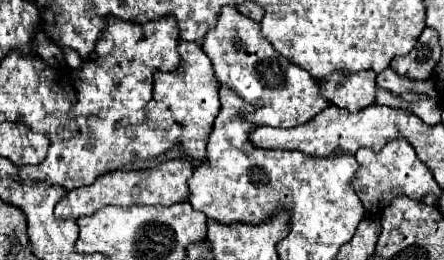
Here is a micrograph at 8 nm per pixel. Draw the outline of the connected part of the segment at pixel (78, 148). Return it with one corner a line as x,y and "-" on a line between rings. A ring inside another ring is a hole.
152,97
145,109
146,115
139,124
125,124
115,122
109,124
101,118
89,118
89,122
81,128
81,132
69,140
53,142
49,146
47,158
37,166
23,166
19,168
19,180
23,182
47,182
63,186
65,190
75,190
81,186
89,186
97,176
109,172
127,168
135,162
157,158
179,144
179,138
183,134
183,126
177,124
171,116
171,110

